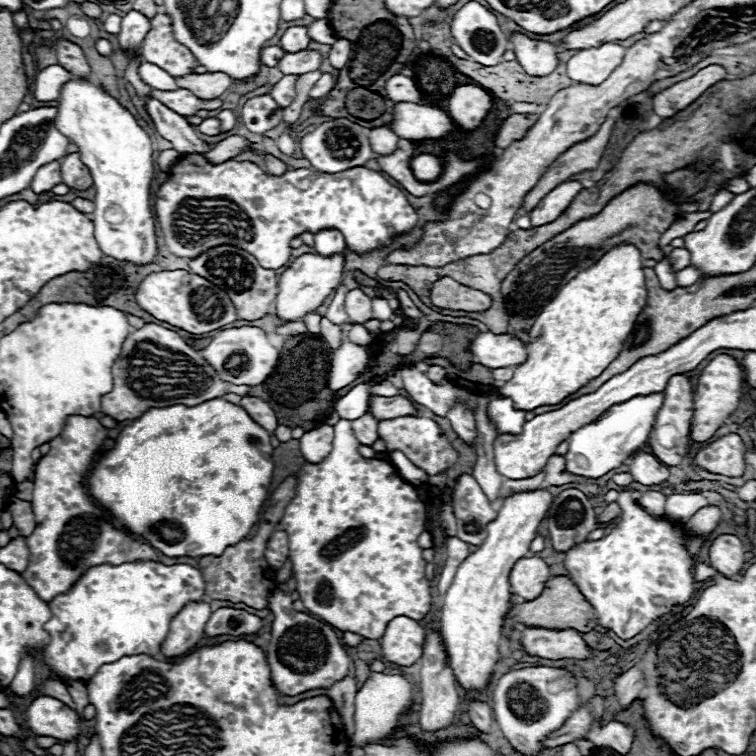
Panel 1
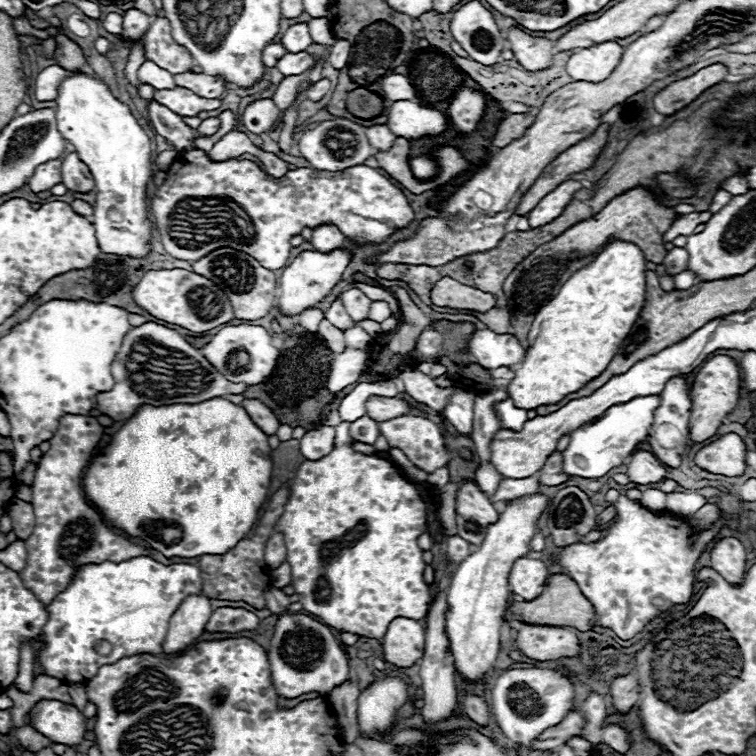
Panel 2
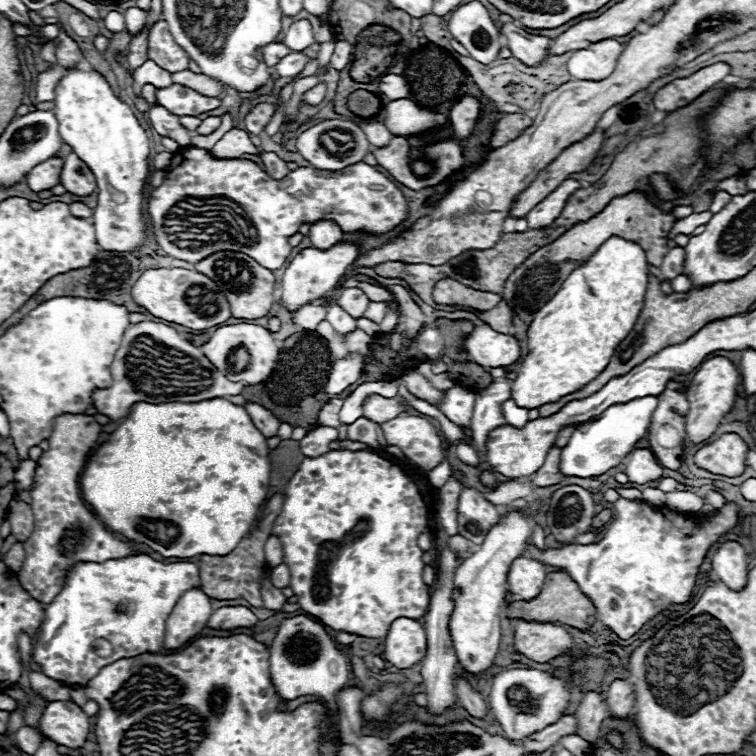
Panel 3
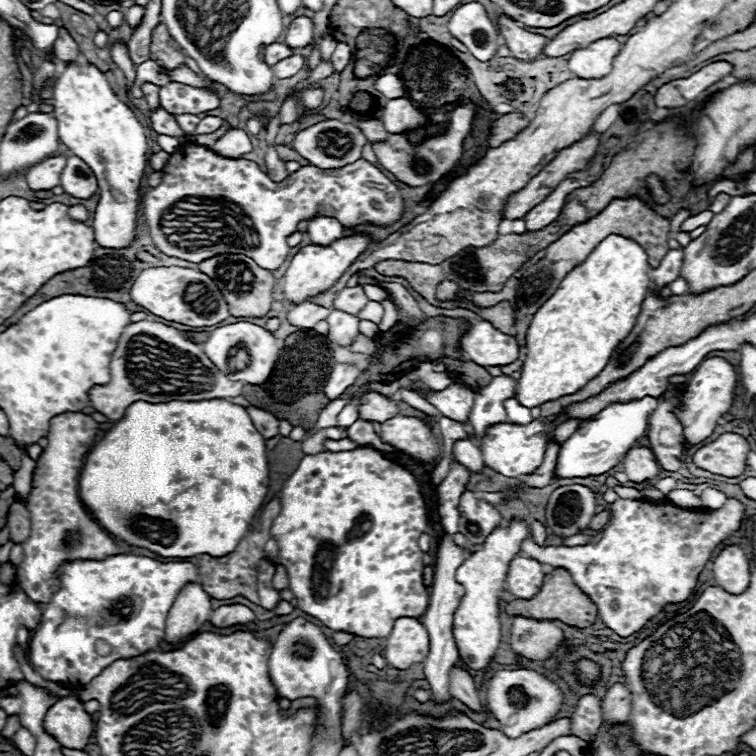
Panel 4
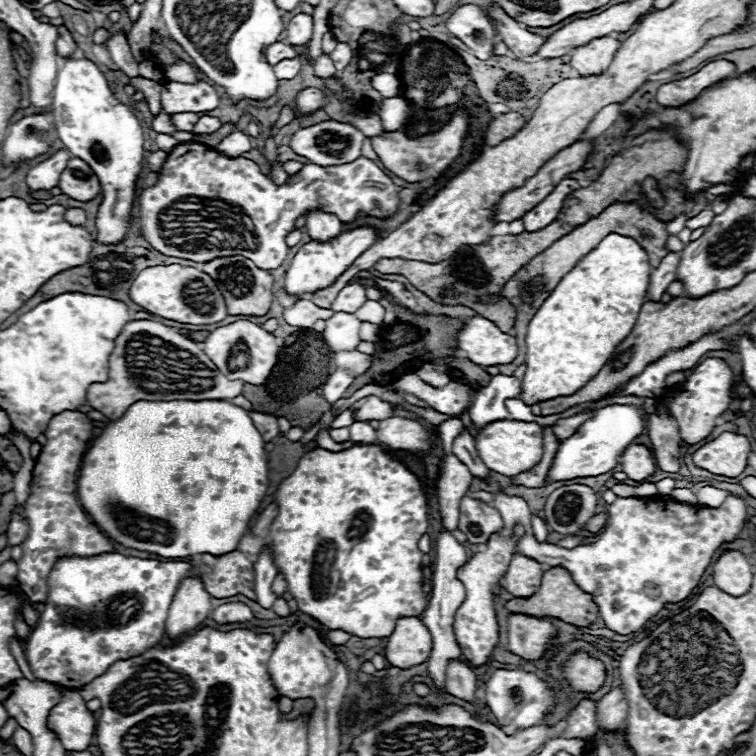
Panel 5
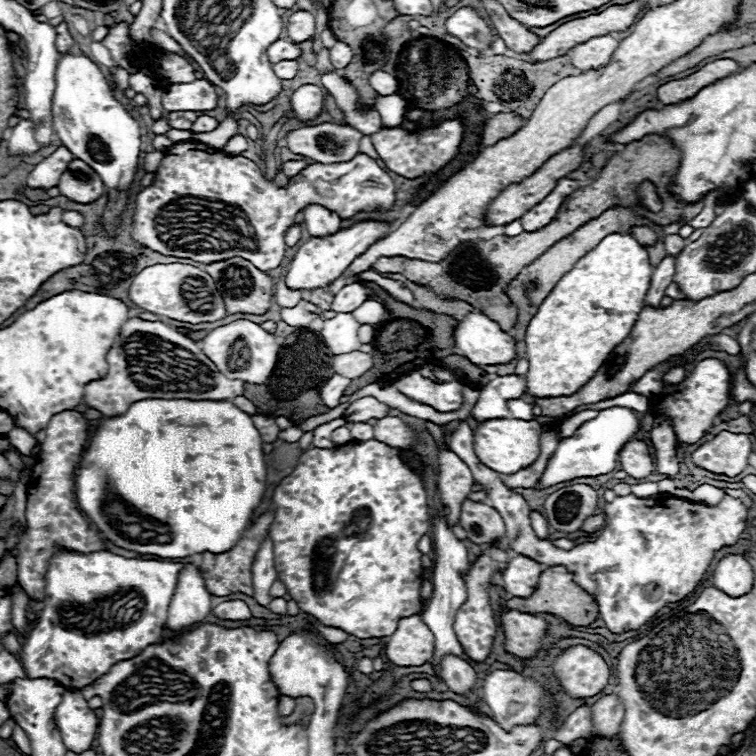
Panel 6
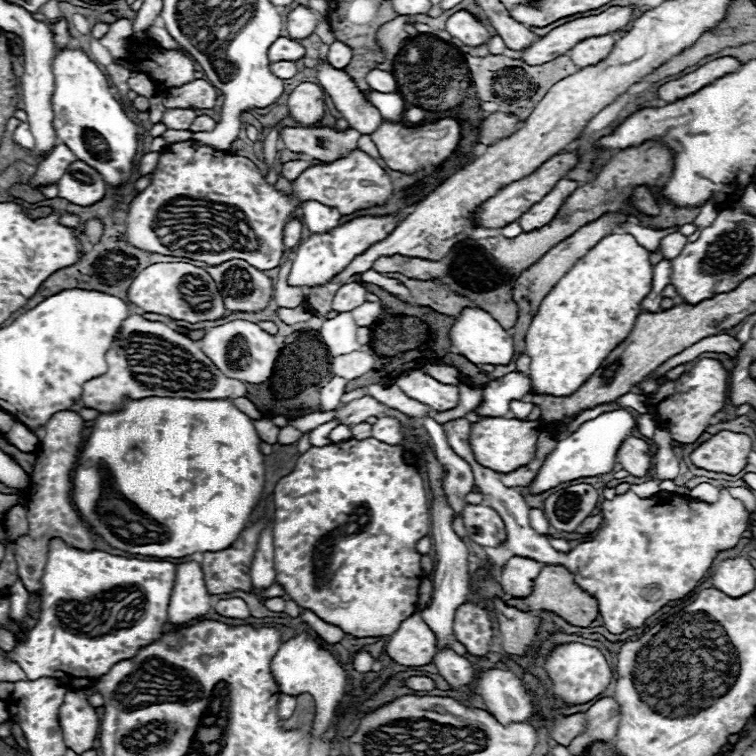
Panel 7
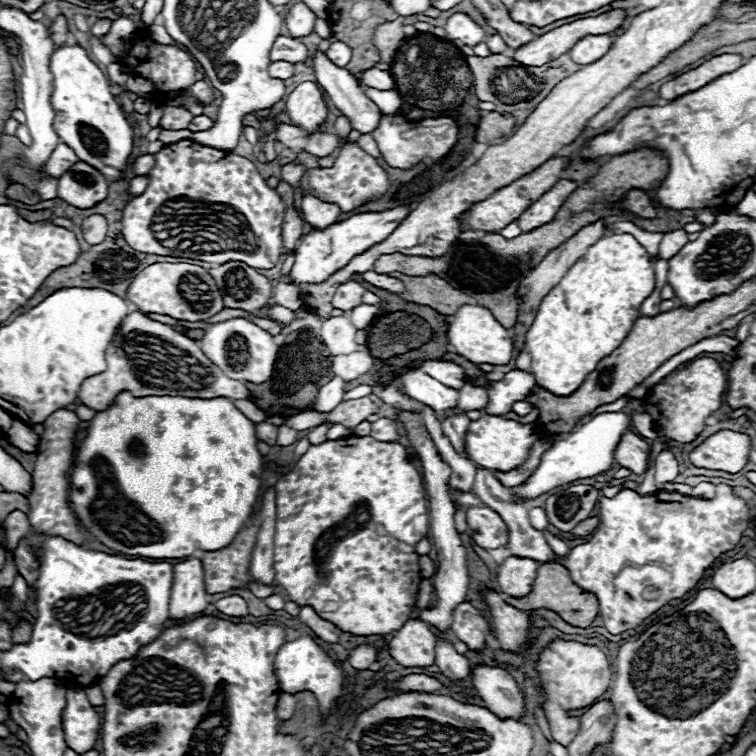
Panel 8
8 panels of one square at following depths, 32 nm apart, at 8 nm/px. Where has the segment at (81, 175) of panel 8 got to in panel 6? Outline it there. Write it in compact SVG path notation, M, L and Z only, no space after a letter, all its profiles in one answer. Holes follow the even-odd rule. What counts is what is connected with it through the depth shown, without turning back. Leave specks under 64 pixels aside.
M74 158L68 164L66 172L60 176L58 188L60 188L60 194L82 204L94 202L104 194L104 184L100 176L86 162L78 158Z

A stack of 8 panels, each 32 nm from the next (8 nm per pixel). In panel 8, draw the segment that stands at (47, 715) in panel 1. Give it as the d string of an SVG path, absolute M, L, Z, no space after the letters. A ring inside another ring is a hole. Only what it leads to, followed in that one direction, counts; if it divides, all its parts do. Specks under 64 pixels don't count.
M68 690L62 710L62 730L66 746L82 754L94 748L100 734L100 716L88 702L84 690Z

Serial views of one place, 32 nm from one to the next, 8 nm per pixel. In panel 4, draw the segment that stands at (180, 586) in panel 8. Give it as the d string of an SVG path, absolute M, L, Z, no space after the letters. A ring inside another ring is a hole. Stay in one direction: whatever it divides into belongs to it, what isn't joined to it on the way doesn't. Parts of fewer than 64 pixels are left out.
M188 584L176 598L166 620L166 642L170 646L182 644L186 638L200 632L212 614L210 596L200 584Z

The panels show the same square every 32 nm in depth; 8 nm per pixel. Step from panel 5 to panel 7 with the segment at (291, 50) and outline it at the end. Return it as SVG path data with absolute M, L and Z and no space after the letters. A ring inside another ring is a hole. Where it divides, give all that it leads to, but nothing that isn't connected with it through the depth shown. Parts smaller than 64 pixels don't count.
M278 38L270 50L268 50L268 58L272 62L278 62L278 60L300 60L304 56L304 48L300 46L300 42L296 40L290 40L290 38Z

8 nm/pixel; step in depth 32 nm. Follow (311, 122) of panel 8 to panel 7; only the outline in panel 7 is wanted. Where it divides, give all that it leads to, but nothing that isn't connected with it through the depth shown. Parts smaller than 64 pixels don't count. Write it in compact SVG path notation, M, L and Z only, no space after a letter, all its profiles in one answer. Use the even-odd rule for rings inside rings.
M312 82L300 84L288 98L290 116L304 126L312 126L314 122L318 122L324 116L326 106L324 106L322 96L324 92L320 86Z

